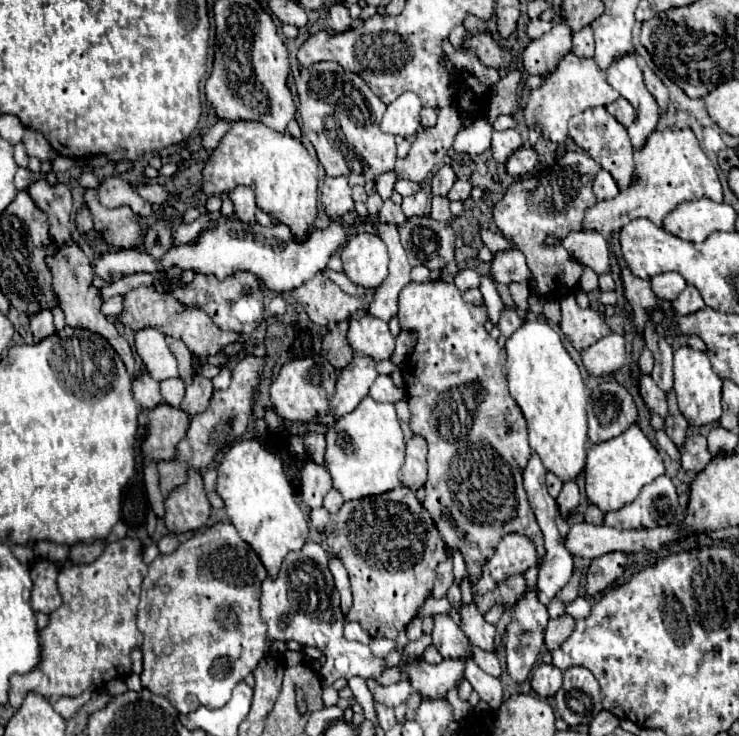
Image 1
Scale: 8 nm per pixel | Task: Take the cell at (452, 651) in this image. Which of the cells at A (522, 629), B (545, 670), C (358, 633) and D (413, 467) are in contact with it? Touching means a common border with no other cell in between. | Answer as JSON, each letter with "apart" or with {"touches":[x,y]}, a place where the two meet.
{"A":"apart","B":"apart","C":"apart","D":"apart"}

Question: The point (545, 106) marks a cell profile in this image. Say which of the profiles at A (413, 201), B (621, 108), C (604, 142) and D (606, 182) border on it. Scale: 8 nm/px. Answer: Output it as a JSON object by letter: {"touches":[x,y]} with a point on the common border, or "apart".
{"A":"apart","B":{"touches":[612,101]},"C":{"touches":[580,113]},"D":"apart"}

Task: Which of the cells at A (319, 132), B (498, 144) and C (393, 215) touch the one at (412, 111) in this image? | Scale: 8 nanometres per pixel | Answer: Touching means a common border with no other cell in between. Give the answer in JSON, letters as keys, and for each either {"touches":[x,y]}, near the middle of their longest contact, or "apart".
{"A":{"touches":[381,120]},"B":"apart","C":"apart"}

